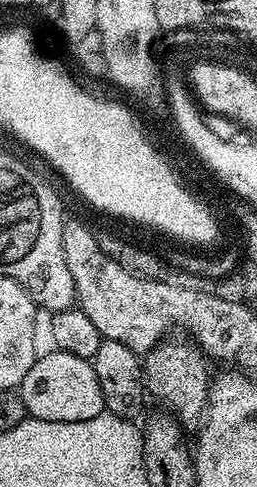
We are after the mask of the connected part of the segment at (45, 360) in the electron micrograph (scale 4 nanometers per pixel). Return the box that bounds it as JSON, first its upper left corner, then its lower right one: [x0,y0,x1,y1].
[17,349,104,423]

